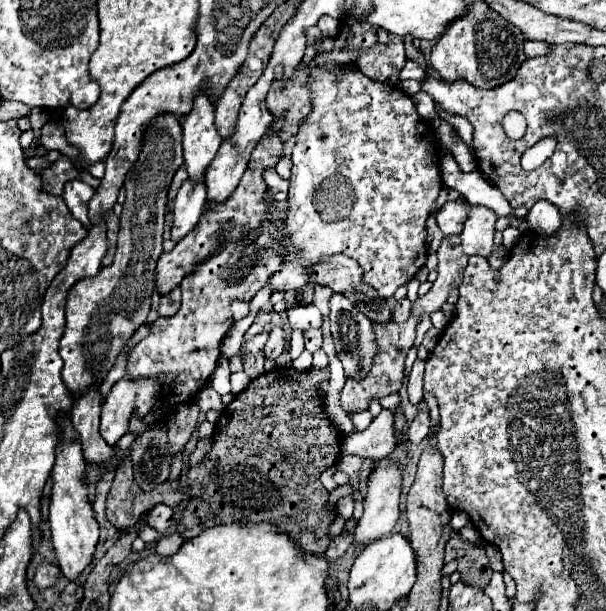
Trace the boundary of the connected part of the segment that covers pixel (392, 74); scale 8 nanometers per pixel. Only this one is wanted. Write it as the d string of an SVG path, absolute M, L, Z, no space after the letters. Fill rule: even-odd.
M394 34L390 36L392 36L392 42L374 44L370 52L362 52L362 56L358 56L358 68L370 80L396 84L398 72L406 62L406 52L404 52L404 40Z

